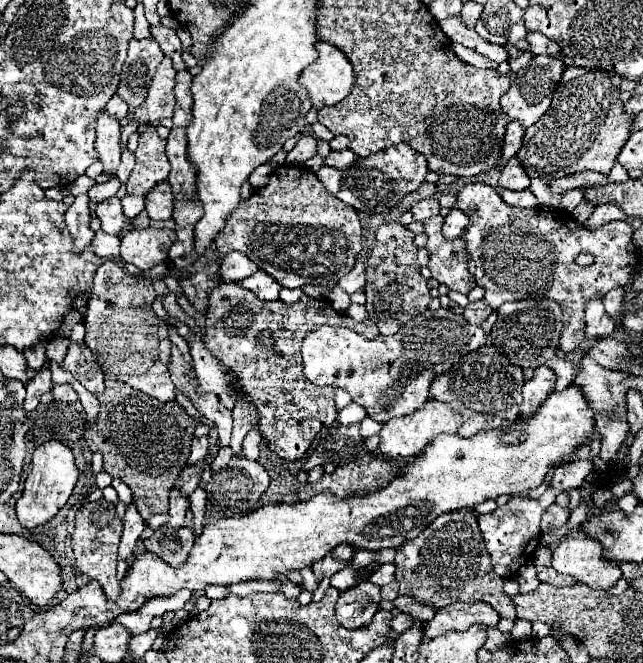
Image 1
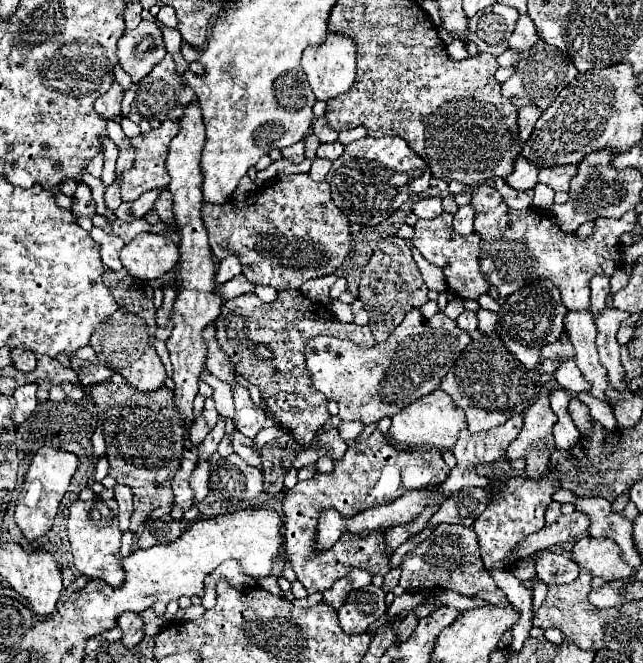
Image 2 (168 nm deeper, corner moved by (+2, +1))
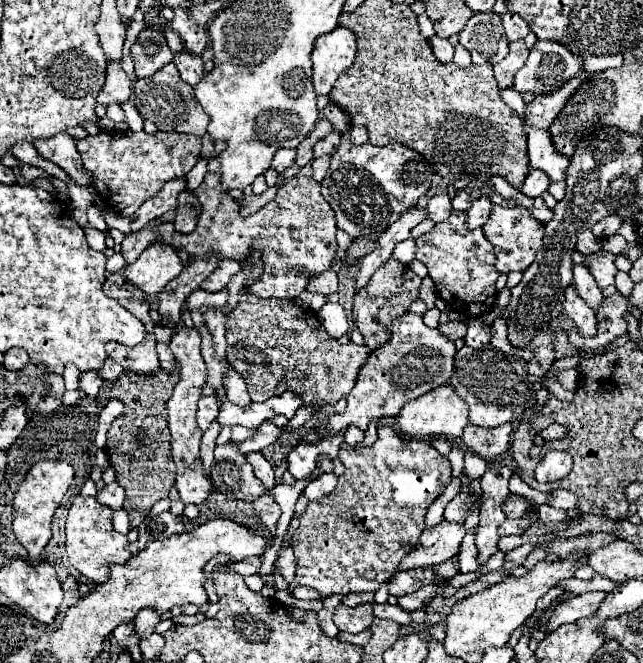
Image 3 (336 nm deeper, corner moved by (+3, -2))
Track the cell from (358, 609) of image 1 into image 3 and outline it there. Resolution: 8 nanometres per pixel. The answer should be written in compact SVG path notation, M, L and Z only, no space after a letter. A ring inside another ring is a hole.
M362 603L358 607L340 605L334 611L334 623L338 625L340 631L346 631L346 633L362 633L372 625L372 621L374 621L372 603Z

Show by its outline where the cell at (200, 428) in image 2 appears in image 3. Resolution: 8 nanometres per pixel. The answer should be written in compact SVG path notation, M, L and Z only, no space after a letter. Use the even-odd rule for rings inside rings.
M202 397L200 401L198 401L198 415L196 415L196 419L198 419L198 427L200 427L200 431L204 433L206 429L208 429L208 425L216 419L216 415L218 415L218 405L216 405L216 399L214 397Z

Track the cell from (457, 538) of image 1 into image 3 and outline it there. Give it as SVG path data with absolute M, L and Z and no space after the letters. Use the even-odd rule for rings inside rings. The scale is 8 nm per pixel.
M416 567L416 569L394 573L388 581L388 589L390 589L390 595L402 597L402 595L414 593L426 585L446 585L446 583L448 583L446 579L440 579L434 573L434 567Z

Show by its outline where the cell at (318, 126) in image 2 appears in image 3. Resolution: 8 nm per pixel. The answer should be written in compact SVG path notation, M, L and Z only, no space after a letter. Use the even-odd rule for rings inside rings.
M326 105L326 109L322 111L322 115L324 115L324 119L328 119L330 123L332 123L332 129L336 131L336 133L344 133L348 127L350 127L350 119L348 119L348 115L340 109L340 107L336 107L336 105Z

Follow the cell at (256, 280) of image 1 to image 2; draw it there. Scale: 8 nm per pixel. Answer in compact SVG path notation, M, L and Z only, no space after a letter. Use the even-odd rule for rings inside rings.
M239 274L237 278L225 282L225 286L219 286L217 288L217 294L221 296L221 300L231 300L231 298L237 298L239 294L245 294L245 292L253 292L253 284L251 282L245 282L245 276Z

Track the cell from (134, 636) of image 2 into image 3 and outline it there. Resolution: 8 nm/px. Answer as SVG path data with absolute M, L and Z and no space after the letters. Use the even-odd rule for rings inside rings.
M142 609L136 619L134 619L134 631L140 639L144 637L150 637L154 633L154 627L158 625L160 621L160 615L156 609Z

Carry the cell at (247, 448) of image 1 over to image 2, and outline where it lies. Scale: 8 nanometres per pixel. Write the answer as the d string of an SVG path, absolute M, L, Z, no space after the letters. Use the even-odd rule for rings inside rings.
M273 424L273 426L265 426L259 434L257 434L257 438L255 438L255 444L257 444L257 450L263 446L263 444L267 444L267 442L271 442L273 438L277 438L281 434L281 426L277 426L277 424Z

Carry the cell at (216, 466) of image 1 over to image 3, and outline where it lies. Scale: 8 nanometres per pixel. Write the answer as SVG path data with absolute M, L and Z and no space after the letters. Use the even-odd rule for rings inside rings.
M264 421L260 427L254 429L254 435L246 441L242 441L238 445L238 449L242 453L250 453L250 451L262 451L264 447L272 445L276 439L280 437L280 427L276 427L270 421Z

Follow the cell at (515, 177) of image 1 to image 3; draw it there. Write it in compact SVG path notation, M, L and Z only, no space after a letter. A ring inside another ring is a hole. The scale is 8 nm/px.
M530 169L528 177L520 185L520 191L534 199L534 197L540 197L544 191L548 191L548 185L550 185L550 179L542 169Z

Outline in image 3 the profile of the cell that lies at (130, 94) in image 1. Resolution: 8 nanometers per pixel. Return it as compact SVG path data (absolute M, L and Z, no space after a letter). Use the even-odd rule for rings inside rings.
M144 27L136 39L136 43L130 49L134 69L138 77L154 75L158 69L162 69L166 63L172 61L172 51L166 43L166 37L160 29Z

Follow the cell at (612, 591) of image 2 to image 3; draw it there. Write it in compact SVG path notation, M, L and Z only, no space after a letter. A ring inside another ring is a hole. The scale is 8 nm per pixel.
M604 591L582 593L582 595L576 595L576 597L570 597L568 601L564 601L564 605L558 605L554 609L548 629L554 631L564 623L578 621L582 617L592 617L592 613L596 613L596 609L600 607L600 601L604 601L604 597L606 597Z

